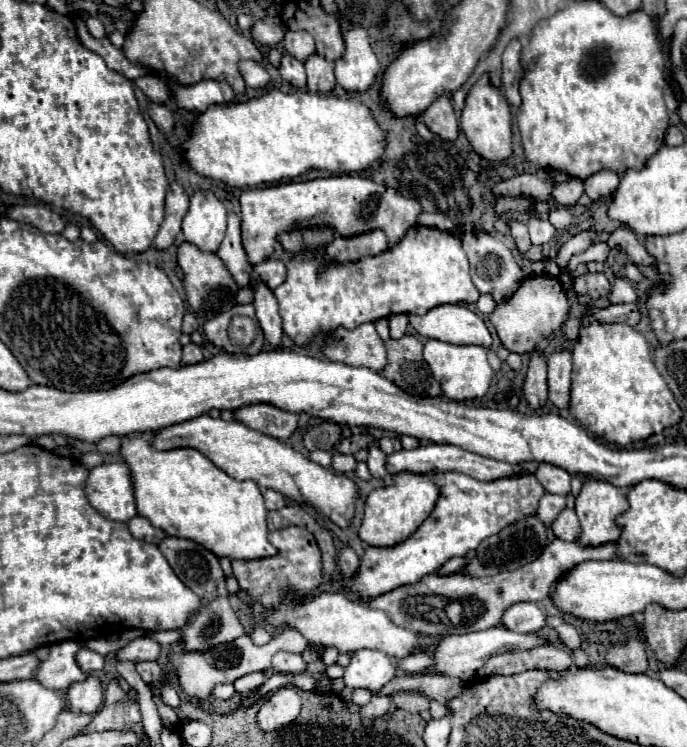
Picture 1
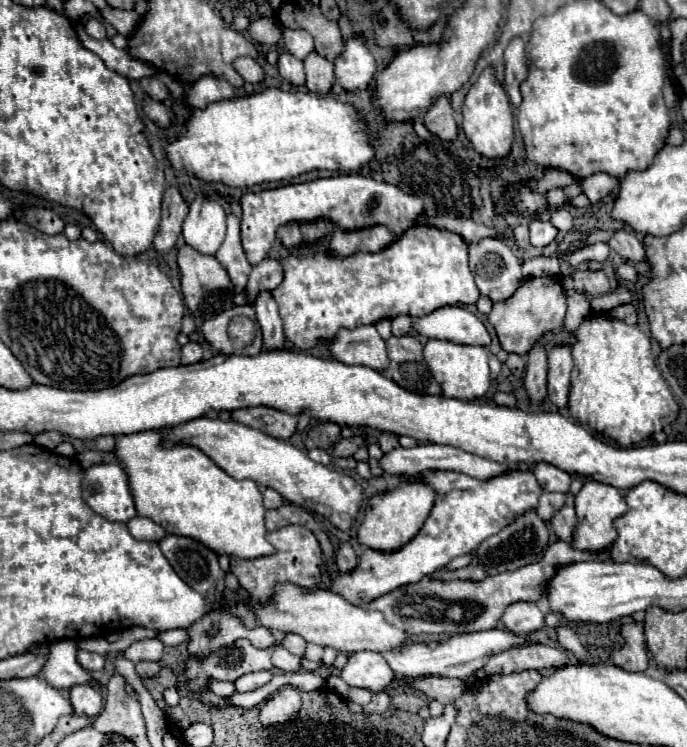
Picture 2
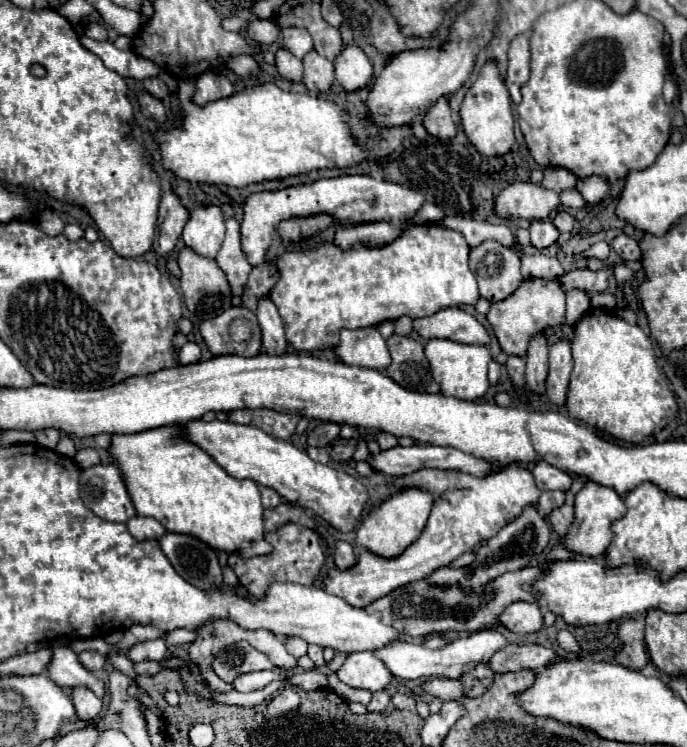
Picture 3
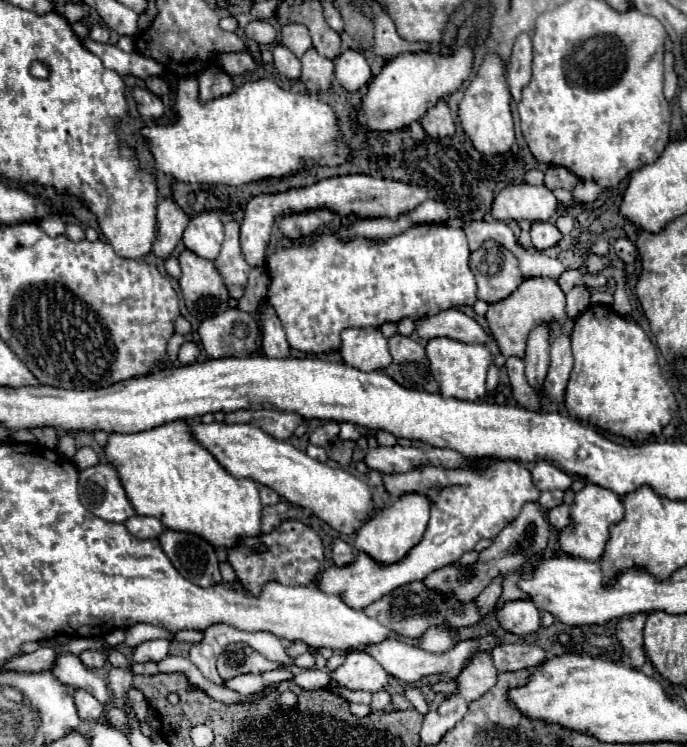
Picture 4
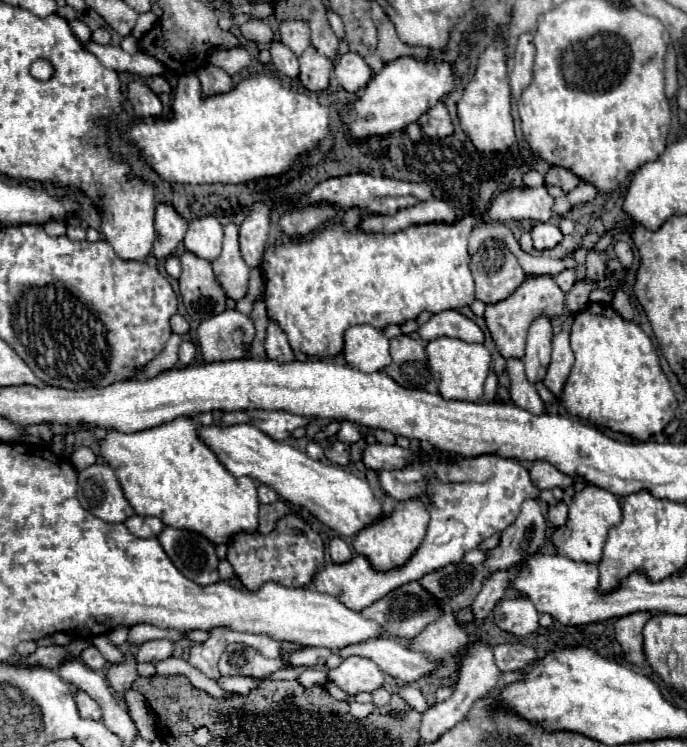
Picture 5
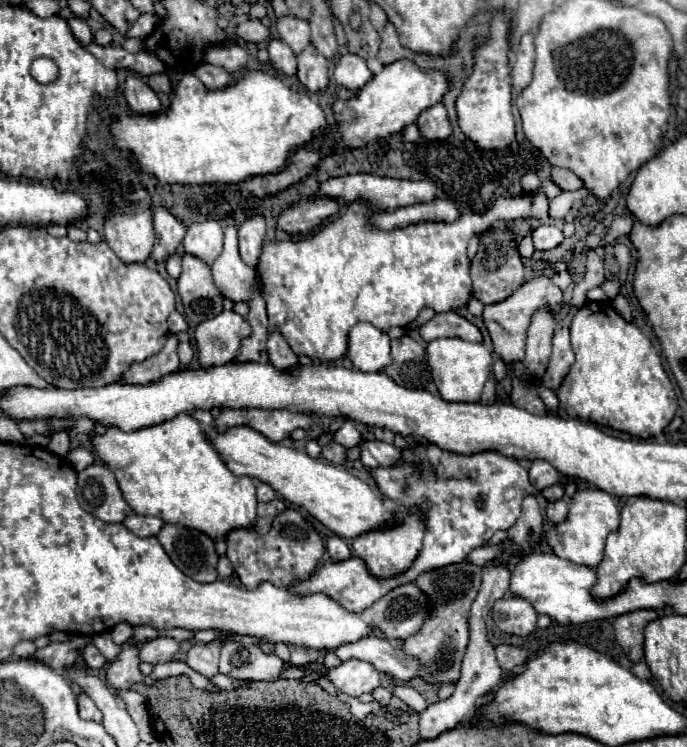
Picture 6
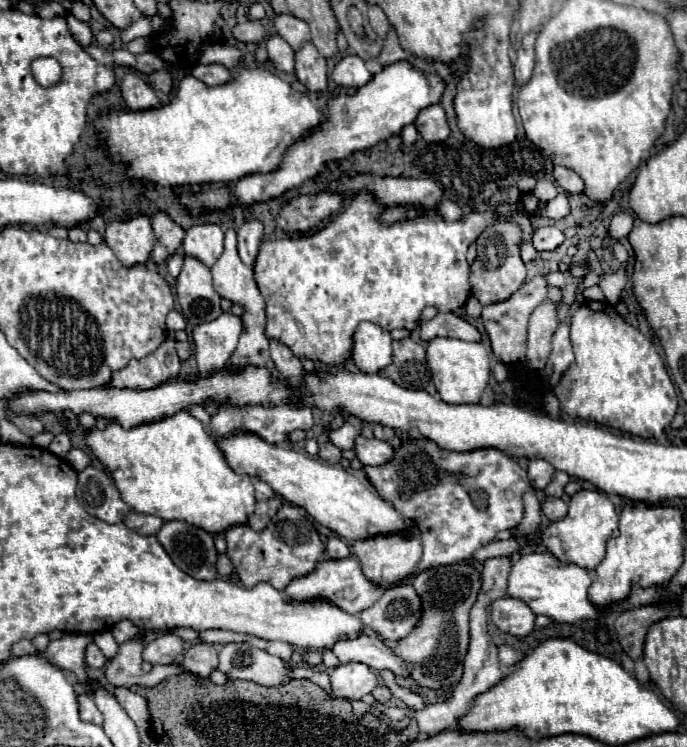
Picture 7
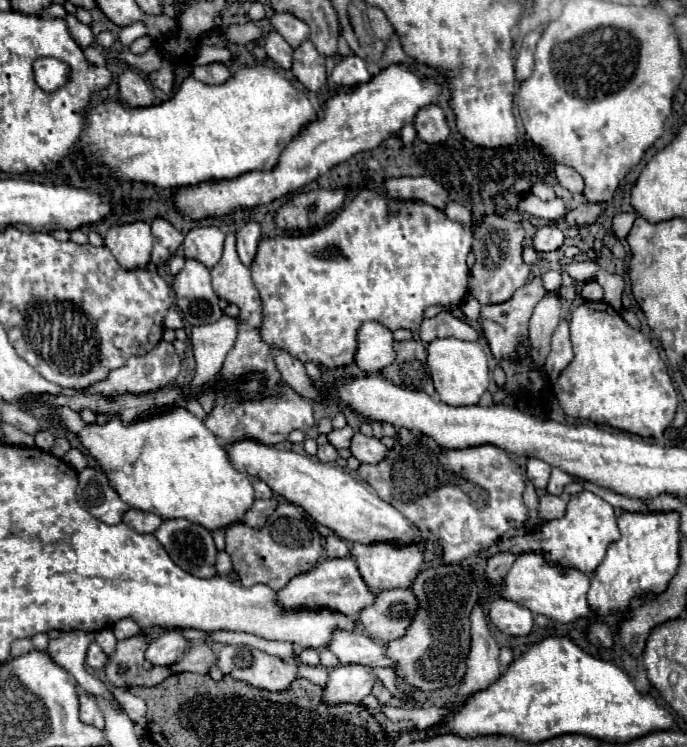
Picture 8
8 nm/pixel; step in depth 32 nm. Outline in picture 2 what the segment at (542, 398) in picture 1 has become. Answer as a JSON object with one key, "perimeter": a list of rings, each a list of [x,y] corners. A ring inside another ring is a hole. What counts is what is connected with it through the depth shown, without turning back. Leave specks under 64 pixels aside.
{"perimeter":[[[536,344],[528,352],[528,364],[526,364],[526,376],[524,376],[524,388],[530,396],[532,404],[542,404],[546,398],[546,350]]]}

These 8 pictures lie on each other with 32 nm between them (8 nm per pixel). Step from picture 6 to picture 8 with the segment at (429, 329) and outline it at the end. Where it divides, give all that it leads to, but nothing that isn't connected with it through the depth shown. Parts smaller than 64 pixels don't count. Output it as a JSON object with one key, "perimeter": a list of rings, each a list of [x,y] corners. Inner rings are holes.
{"perimeter":[[[440,312],[438,316],[424,320],[420,326],[420,340],[432,342],[434,338],[458,338],[458,340],[478,340],[478,332],[466,324],[464,320],[458,320],[450,312]]]}

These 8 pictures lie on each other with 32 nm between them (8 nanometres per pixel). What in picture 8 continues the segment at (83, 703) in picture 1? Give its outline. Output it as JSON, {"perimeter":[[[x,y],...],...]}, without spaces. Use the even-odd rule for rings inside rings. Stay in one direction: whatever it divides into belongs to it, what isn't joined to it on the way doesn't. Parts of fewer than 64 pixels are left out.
{"perimeter":[[[80,696],[80,720],[84,724],[92,724],[96,728],[104,728],[104,716],[94,700],[94,696]]]}

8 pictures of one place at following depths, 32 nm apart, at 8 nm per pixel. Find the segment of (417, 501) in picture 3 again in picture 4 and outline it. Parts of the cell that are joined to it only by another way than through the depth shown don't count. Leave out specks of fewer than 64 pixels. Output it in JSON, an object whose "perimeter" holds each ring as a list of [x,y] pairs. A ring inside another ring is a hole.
{"perimeter":[[[410,492],[410,494],[398,496],[388,506],[380,508],[378,512],[374,512],[360,526],[360,530],[356,532],[358,536],[356,536],[354,546],[358,550],[364,550],[372,558],[380,560],[382,564],[392,564],[392,562],[404,558],[408,554],[408,548],[418,544],[418,540],[422,538],[422,534],[426,530],[428,514],[430,514],[430,500],[428,500],[428,496],[418,494],[418,492]]]}

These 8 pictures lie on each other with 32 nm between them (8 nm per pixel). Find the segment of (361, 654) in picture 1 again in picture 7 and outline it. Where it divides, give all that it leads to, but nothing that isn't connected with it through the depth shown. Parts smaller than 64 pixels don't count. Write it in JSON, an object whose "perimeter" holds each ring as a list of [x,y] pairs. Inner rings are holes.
{"perimeter":[[[346,662],[330,670],[332,696],[360,700],[378,686],[378,674],[362,662]]]}

